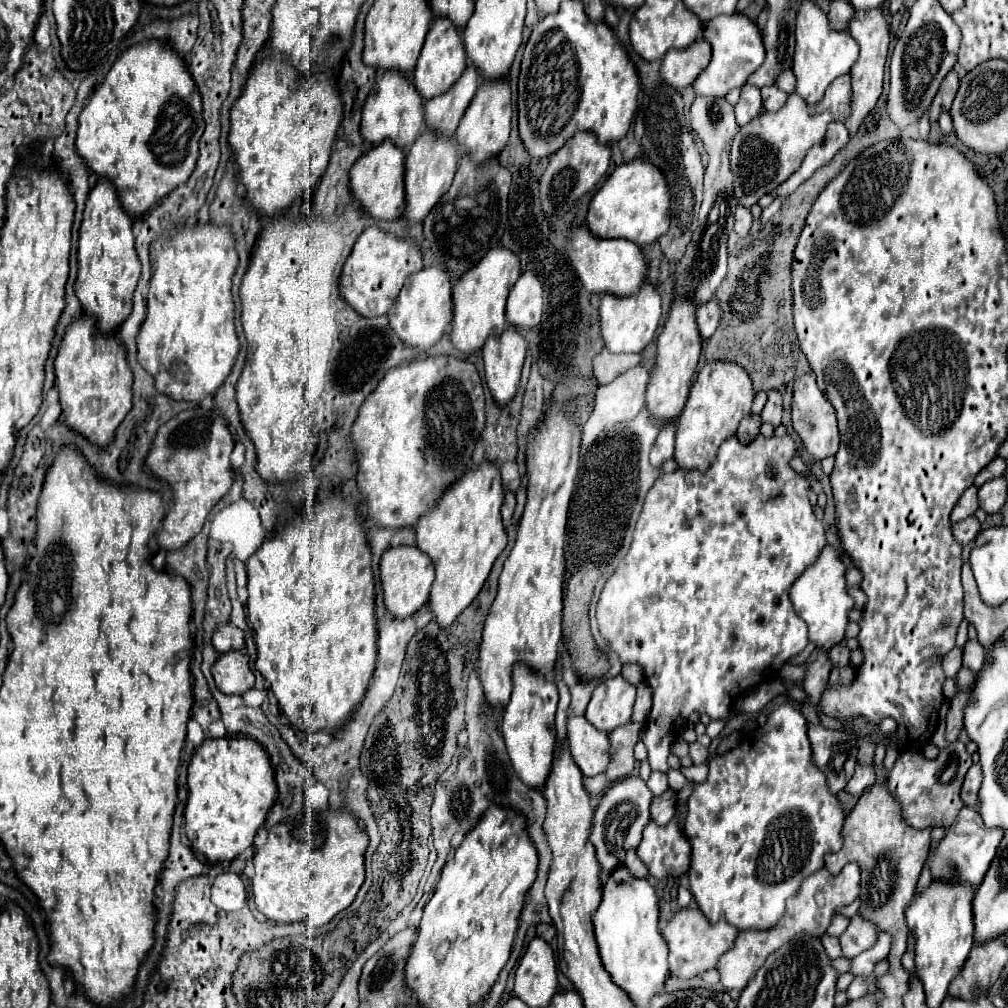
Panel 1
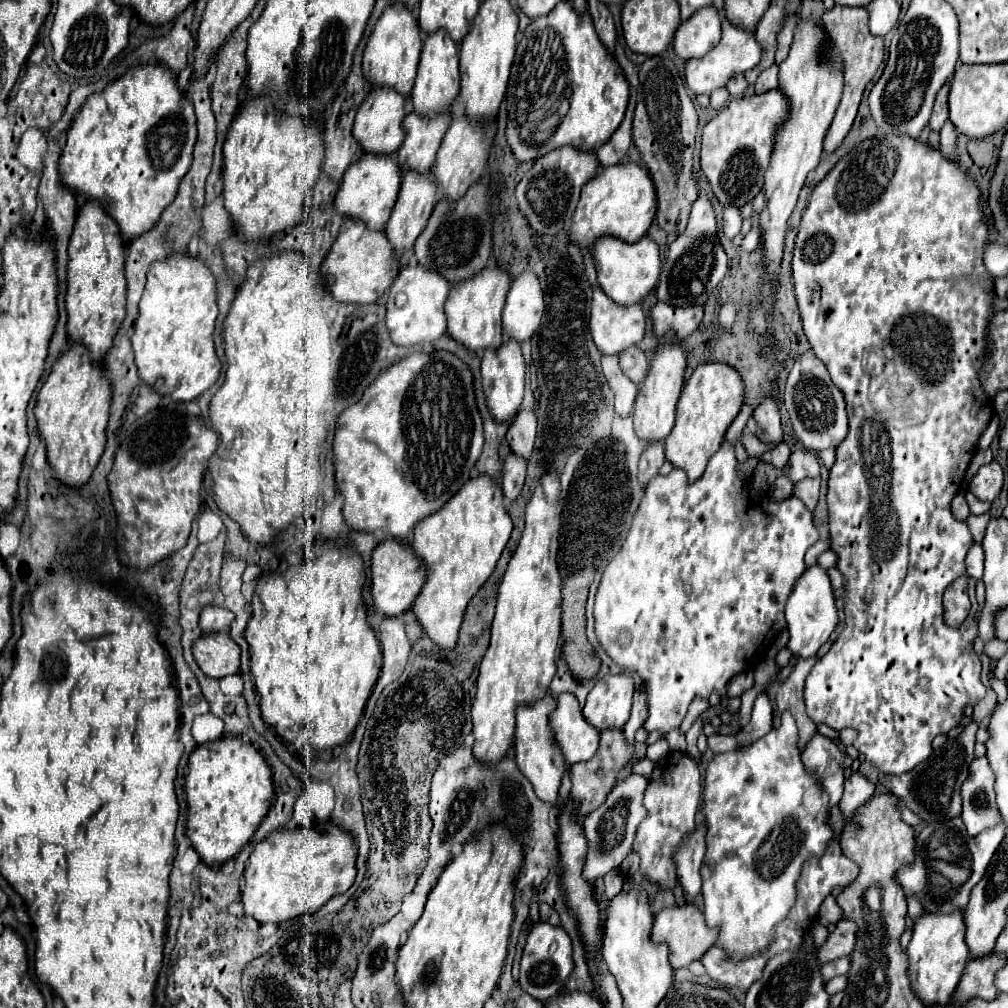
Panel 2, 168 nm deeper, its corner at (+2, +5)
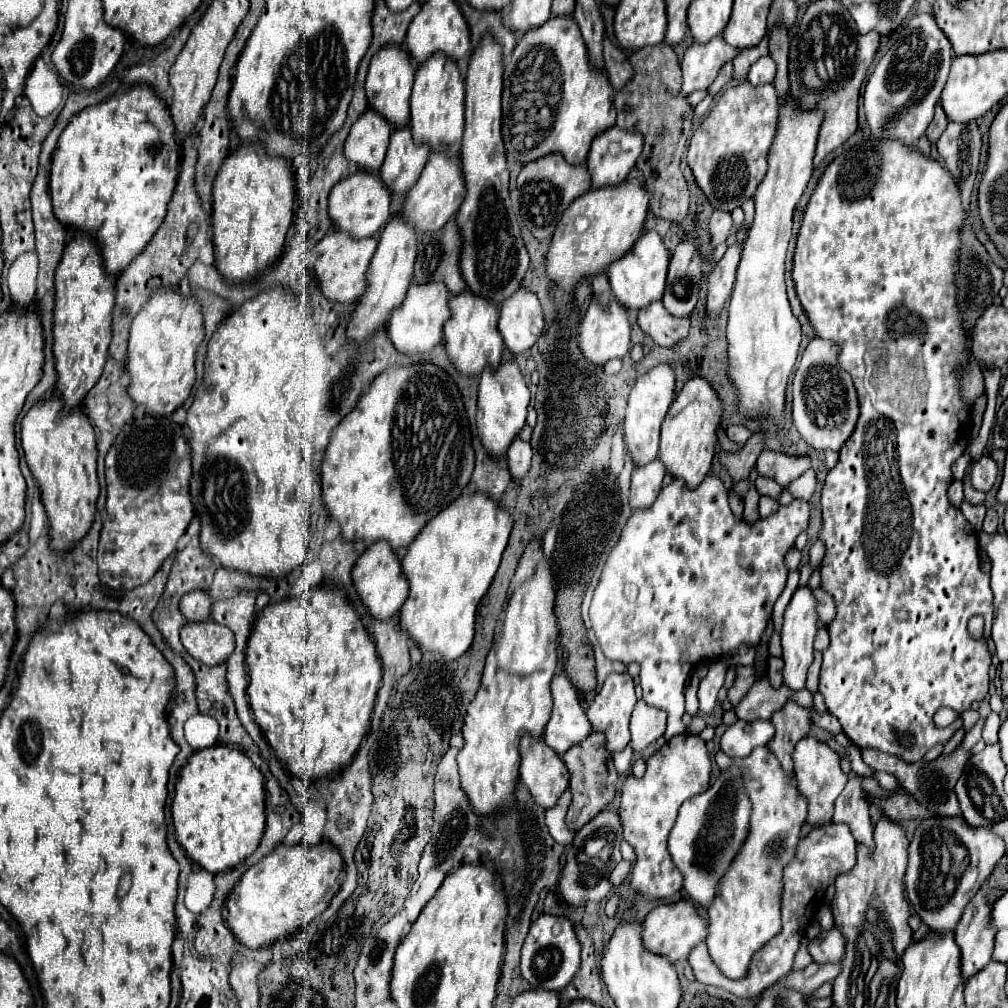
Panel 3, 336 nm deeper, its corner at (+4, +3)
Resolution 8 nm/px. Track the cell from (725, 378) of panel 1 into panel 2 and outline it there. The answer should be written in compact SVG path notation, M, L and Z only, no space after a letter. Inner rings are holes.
M704 363L698 365L692 377L686 381L678 407L676 421L670 435L664 439L666 459L682 469L688 477L688 483L694 483L706 469L710 457L720 449L728 425L738 415L744 403L744 385L736 369L724 363Z

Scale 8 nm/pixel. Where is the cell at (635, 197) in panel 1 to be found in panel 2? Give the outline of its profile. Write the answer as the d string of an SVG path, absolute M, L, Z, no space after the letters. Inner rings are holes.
M620 163L616 167L606 167L602 175L594 177L582 187L580 201L572 215L572 225L568 229L568 241L584 247L592 247L600 237L616 237L628 243L640 241L656 213L656 189L652 187L652 177L644 167L636 163Z

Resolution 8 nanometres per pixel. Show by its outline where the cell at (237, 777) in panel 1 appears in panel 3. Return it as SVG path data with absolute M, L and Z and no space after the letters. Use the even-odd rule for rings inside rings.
M212 745L196 751L186 767L180 771L180 783L176 785L176 795L172 801L172 819L176 829L176 841L182 845L186 855L202 869L210 873L220 873L224 869L236 867L244 861L260 843L264 833L266 813L264 813L264 775L252 763L252 759L238 747Z

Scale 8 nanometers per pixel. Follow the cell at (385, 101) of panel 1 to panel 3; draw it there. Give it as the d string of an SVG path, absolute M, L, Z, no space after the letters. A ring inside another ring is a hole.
M368 109L350 129L344 147L346 157L364 171L378 171L386 159L392 131L394 127L380 113Z

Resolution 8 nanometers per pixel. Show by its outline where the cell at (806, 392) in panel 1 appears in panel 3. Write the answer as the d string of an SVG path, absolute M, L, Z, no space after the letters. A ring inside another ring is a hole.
M814 337L804 349L792 379L792 421L800 437L818 451L840 451L858 421L858 399L852 379L838 367L836 345Z

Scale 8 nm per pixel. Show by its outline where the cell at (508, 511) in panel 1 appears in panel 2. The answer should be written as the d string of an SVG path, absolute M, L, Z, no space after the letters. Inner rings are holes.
M510 453L502 463L502 489L506 499L516 499L524 487L526 479L526 459Z

